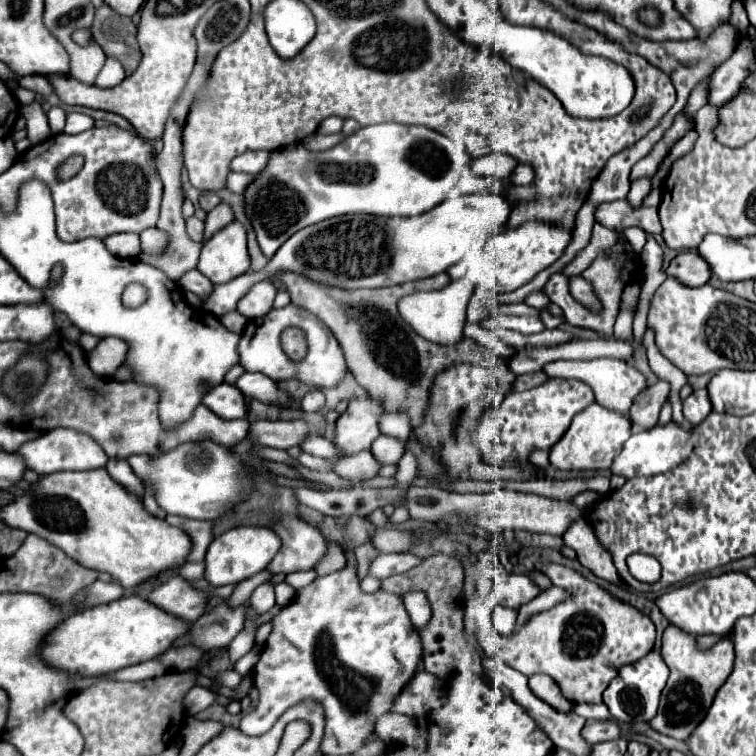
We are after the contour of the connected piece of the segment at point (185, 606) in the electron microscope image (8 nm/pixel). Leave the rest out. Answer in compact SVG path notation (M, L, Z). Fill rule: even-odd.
M175 575L159 583L157 587L153 587L147 595L147 601L157 605L169 615L175 615L187 623L193 623L203 613L205 595L207 593L193 589L185 579Z

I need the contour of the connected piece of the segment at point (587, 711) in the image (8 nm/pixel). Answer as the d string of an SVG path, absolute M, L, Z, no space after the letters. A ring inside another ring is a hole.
M577 703L577 705L573 707L573 711L575 711L577 715L581 715L583 719L609 719L609 717L611 717L609 711L607 711L607 707L605 707L603 703L599 703L599 705Z

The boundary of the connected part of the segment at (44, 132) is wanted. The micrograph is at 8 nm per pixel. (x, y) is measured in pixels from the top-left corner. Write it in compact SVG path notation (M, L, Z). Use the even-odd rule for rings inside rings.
M37 101L31 105L23 105L21 115L25 115L25 119L27 119L27 137L33 145L45 141L51 135L47 115L43 113L43 109Z

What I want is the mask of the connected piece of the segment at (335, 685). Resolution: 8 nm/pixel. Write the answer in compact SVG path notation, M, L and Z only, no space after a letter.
M351 565L325 577L315 577L307 587L297 589L295 599L287 607L281 607L271 619L271 625L273 629L251 671L259 691L259 705L243 715L239 729L245 735L263 735L291 705L301 699L317 699L325 707L325 735L321 743L325 755L349 755L365 745L367 737L373 733L373 723L379 715L389 711L395 695L413 677L423 653L421 637L409 621L403 599L381 589L371 595L363 593L359 589L357 571Z

